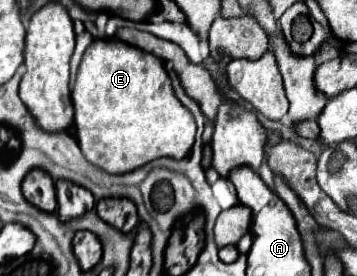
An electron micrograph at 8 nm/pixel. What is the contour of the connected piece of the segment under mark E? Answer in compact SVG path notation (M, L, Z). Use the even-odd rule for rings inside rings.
M116 38L92 40L78 66L72 90L72 102L74 102L74 136L78 140L82 154L86 156L88 162L100 166L110 174L130 172L160 156L184 158L194 144L196 134L194 116L176 98L164 62L160 58L154 58L152 54L146 54L144 50L130 48L122 40Z

